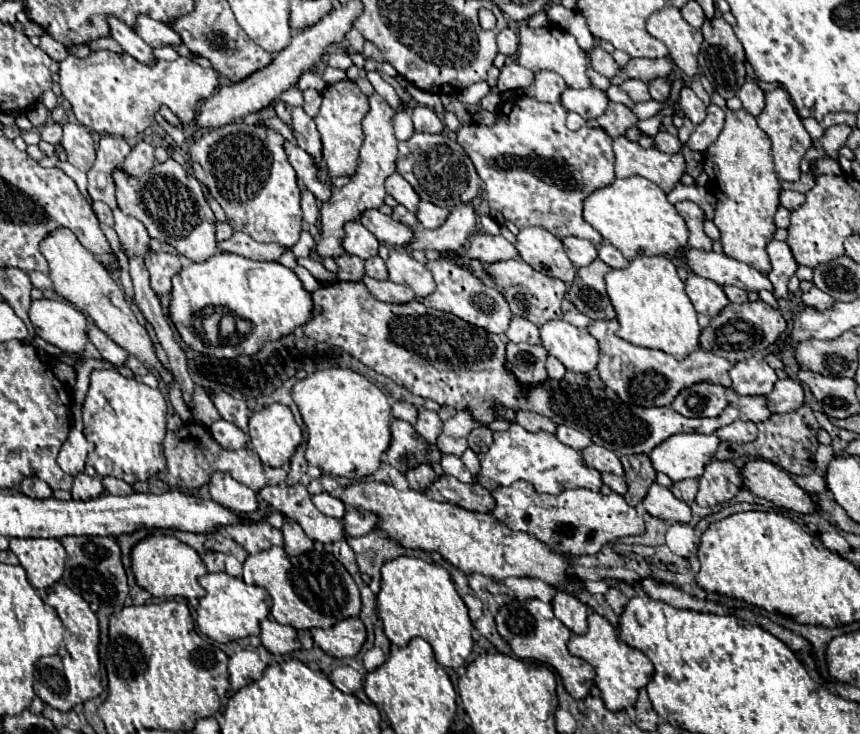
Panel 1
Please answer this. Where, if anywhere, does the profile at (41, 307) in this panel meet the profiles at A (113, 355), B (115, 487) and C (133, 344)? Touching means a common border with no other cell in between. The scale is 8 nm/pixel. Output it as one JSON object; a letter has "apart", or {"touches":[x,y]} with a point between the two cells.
{"A":{"touches":[87,332]},"B":"apart","C":{"touches":[76,308]}}

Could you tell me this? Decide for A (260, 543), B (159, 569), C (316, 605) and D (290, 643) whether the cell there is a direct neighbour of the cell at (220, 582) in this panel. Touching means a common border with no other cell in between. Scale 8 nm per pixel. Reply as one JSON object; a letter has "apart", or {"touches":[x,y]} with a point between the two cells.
{"A":"apart","B":{"touches":[201,586]},"C":{"touches":[267,592]},"D":{"touches":[260,627]}}

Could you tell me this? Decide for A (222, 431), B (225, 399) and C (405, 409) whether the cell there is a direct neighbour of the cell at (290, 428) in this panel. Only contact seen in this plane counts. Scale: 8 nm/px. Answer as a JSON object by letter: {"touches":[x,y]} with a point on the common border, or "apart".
{"A":{"touches":[248,437]},"B":{"touches":[248,421]},"C":"apart"}

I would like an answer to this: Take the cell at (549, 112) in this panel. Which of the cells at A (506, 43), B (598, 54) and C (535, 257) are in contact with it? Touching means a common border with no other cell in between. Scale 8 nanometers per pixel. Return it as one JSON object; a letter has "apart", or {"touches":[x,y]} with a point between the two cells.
{"A":"apart","B":"apart","C":{"touches":[545,229]}}

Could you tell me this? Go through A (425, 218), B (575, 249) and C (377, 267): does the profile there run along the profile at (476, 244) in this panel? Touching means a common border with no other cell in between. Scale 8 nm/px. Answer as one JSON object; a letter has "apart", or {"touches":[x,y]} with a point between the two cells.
{"A":"apart","B":"apart","C":"apart"}

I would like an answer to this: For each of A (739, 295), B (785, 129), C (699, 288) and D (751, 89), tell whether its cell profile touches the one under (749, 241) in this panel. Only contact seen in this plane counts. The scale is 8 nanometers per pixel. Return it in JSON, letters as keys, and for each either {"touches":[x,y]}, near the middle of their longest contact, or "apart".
{"A":"apart","B":{"touches":[771,148]},"C":"apart","D":{"touches":[748,112]}}

